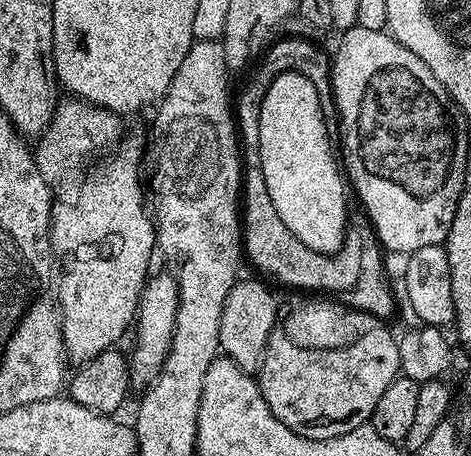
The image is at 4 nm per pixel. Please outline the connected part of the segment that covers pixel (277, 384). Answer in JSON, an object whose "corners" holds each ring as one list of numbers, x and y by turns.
{"corners":[[389,329,374,330,358,346,338,350,338,354,302,354,281,334,270,334,256,381,268,408,272,408,272,416,280,424,305,438,328,440,367,425,380,396,399,374,398,340]]}

